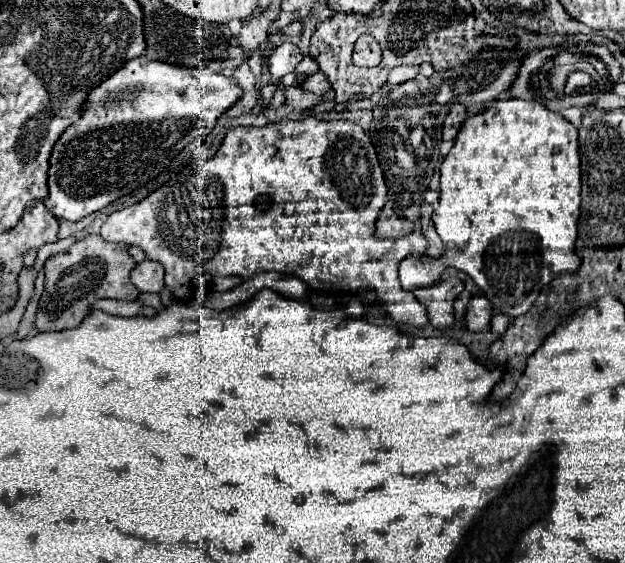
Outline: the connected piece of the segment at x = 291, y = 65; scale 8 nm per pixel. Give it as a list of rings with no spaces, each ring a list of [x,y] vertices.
[[[284,42],[272,48],[270,58],[268,58],[268,72],[274,80],[282,80],[288,72],[294,72],[300,60],[302,60],[300,48],[292,42]]]

